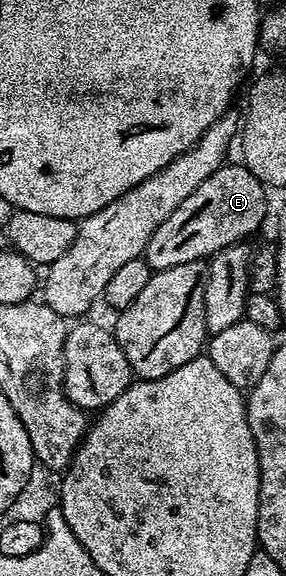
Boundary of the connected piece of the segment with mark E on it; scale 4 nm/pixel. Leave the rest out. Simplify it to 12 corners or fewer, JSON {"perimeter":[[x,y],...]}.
{"perimeter":[[243,163],[221,165],[150,235],[154,271],[247,242],[268,209]]}

